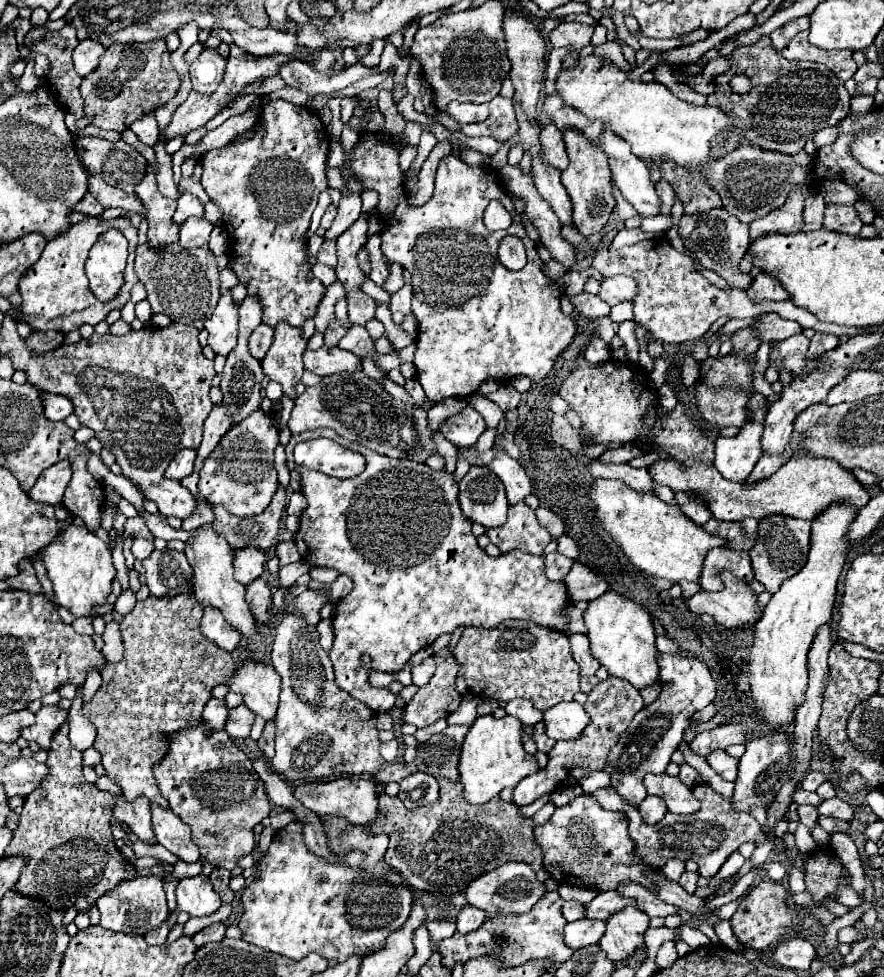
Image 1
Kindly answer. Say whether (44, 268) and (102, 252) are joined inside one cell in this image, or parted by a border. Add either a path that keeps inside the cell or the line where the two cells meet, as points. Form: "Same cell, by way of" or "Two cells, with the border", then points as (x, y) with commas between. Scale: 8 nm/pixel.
Two cells, with the border (89, 285), (85, 263), (94, 244), (96, 244), (101, 235), (104, 235), (104, 232), (111, 231), (111, 229), (121, 232)

